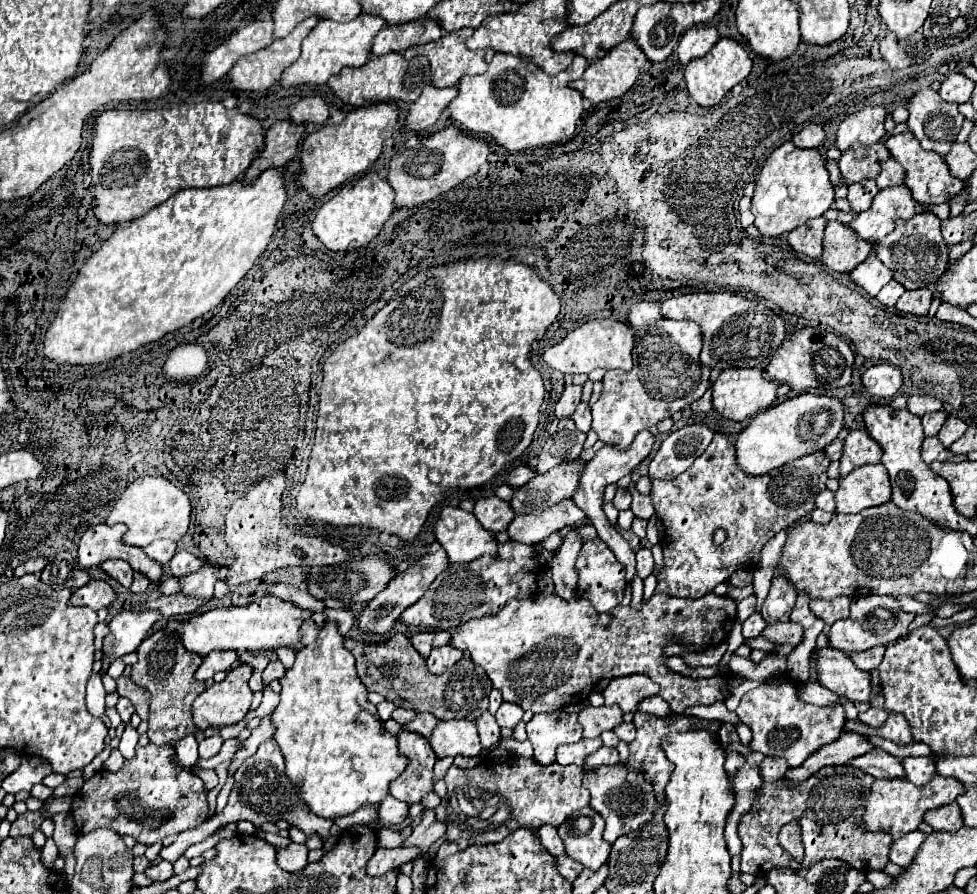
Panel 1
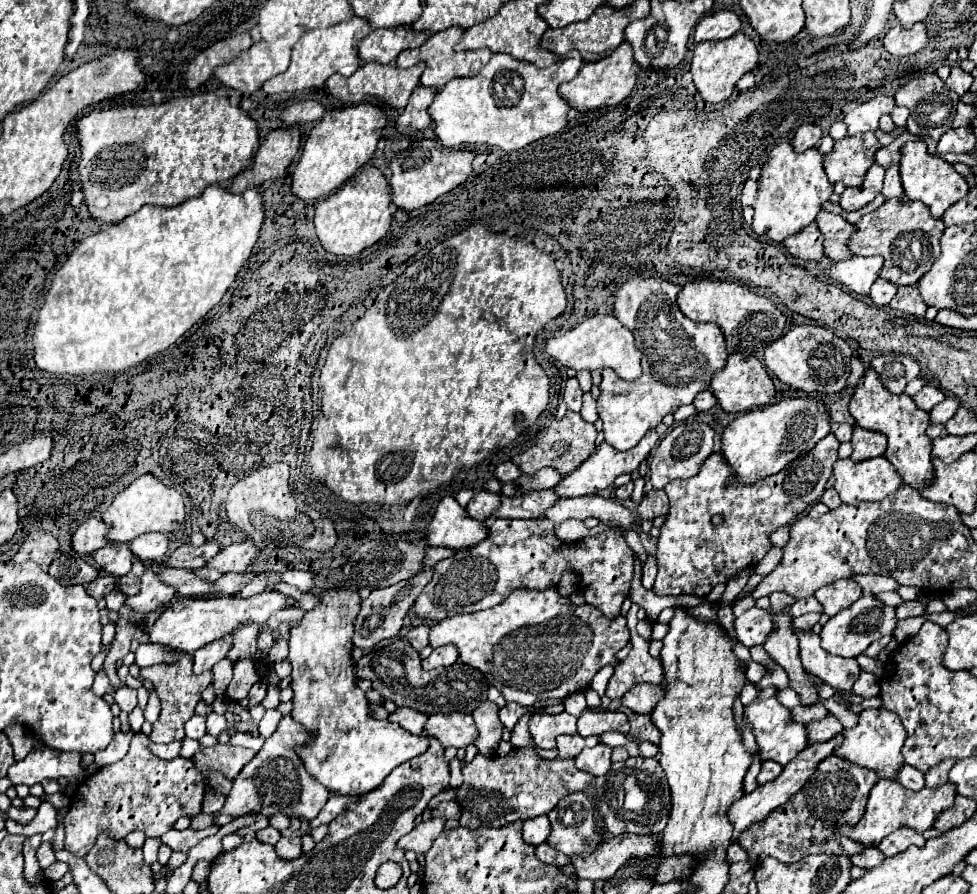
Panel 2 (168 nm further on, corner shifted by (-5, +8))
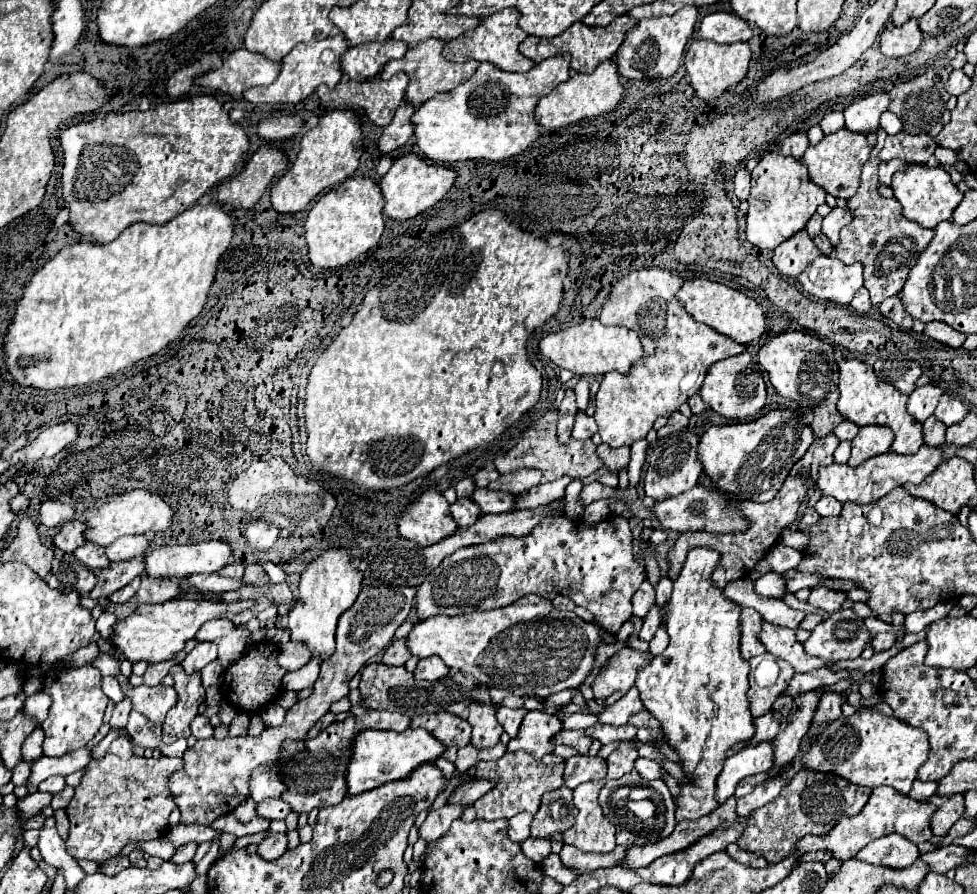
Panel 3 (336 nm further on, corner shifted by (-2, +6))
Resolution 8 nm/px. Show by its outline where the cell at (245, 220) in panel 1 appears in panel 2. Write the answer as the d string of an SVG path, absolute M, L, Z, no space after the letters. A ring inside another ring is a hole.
M212 184L196 198L180 206L142 206L124 222L82 240L68 262L56 272L34 332L34 360L40 370L56 376L122 372L138 362L166 350L186 334L226 294L258 242L264 224L262 188L232 194Z

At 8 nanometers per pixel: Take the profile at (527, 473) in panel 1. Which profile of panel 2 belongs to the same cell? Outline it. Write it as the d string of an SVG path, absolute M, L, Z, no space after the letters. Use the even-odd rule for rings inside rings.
M502 462L498 468L496 468L496 478L500 482L514 482L518 476L520 476L520 468L514 464L514 462Z

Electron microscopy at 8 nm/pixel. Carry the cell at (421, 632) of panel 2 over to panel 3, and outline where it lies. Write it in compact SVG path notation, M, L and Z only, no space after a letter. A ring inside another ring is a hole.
M395 640L383 654L383 664L387 666L403 666L409 660L409 650L405 646L405 640Z

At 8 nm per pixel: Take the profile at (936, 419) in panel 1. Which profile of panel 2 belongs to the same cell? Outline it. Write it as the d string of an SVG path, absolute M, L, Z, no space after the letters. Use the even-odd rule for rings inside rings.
M948 396L944 402L936 404L936 406L930 410L930 420L936 422L936 424L946 424L946 422L952 418L952 414L958 410L958 406L960 406L958 400L952 398L952 396Z

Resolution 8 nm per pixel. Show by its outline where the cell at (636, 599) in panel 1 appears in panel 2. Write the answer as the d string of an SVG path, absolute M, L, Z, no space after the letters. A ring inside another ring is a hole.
M632 603L626 615L632 650L616 666L614 676L608 682L606 696L612 698L612 700L622 698L628 692L628 688L632 688L636 684L644 684L644 682L646 684L660 684L660 670L662 670L660 668L660 660L650 656L650 652L648 652L650 644L642 636L636 634L636 625L639 621L637 613L639 609L637 604Z

